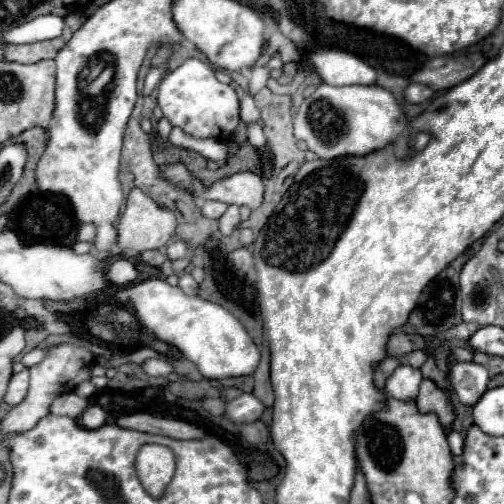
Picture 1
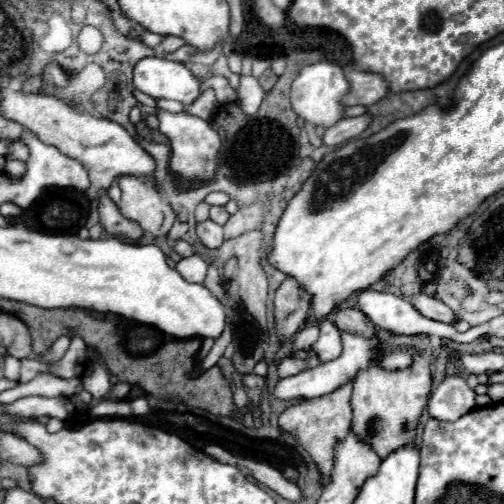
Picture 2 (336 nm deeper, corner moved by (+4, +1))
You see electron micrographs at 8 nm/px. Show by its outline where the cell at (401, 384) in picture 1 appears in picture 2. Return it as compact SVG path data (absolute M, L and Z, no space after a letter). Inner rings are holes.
M330 319L320 321L320 335L316 339L316 345L312 345L312 351L320 359L320 363L332 361L340 357L342 353L342 343L340 343L340 331Z

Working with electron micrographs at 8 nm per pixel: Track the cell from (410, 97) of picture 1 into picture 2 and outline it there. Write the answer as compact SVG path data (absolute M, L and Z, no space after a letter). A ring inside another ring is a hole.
M366 115L354 117L354 119L340 119L336 125L326 129L326 133L322 137L322 145L326 145L326 147L344 145L348 139L354 139L356 135L360 135L368 123L370 123L370 119Z

